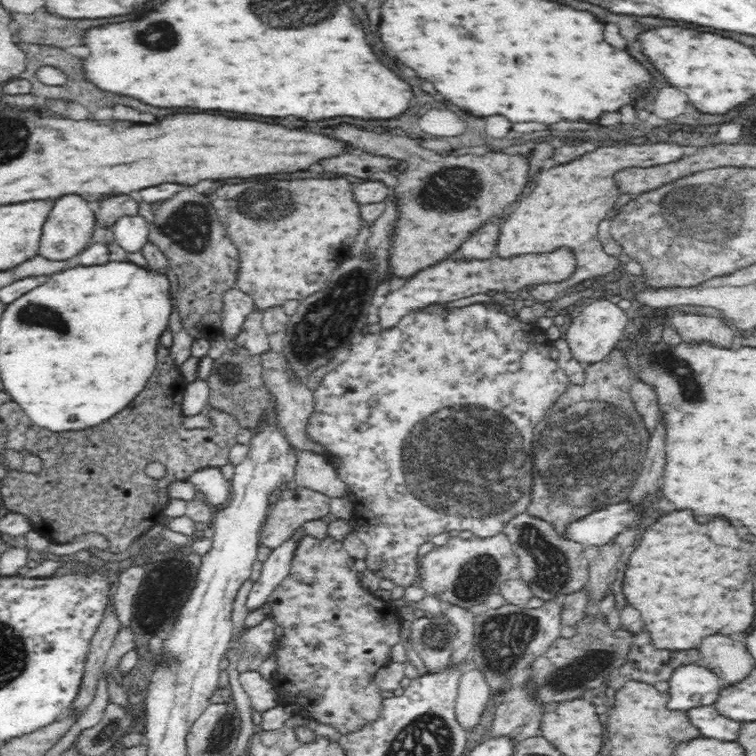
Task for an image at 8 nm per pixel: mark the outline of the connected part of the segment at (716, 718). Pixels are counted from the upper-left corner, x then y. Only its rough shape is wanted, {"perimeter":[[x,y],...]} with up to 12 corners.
{"perimeter":[[714,706],[688,712],[704,736],[736,742],[740,722],[720,716]]}

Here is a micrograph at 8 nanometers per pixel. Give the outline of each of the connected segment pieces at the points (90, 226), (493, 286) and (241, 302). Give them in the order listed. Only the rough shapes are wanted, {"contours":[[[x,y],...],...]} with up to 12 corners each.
{"contours":[[[80,196],[56,200],[38,256],[72,262],[91,245],[96,216]],[[577,252],[454,257],[380,306],[382,328],[476,294],[565,283]],[[238,288],[225,297],[223,337],[236,341],[255,301]]]}

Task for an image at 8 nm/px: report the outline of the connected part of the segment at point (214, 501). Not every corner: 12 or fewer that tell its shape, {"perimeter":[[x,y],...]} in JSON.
{"perimeter":[[222,467],[197,468],[186,480],[214,508],[229,501]]}

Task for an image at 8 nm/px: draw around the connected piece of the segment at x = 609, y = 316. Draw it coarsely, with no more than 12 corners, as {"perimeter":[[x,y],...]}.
{"perimeter":[[606,298],[591,299],[566,340],[587,364],[616,351],[628,316]]}

